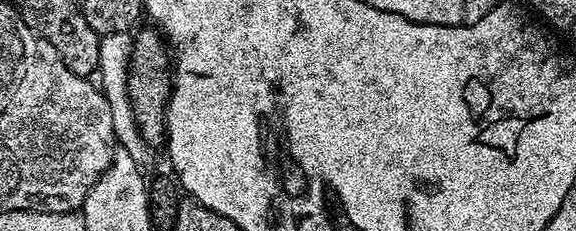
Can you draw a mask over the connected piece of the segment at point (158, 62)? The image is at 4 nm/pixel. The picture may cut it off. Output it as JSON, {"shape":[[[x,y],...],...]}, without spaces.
{"shape":[[[138,28],[133,37],[133,50],[129,60],[129,78],[127,79],[127,95],[131,107],[135,111],[135,123],[139,127],[139,135],[150,147],[166,140],[165,109],[169,105],[169,93],[173,89],[171,72],[171,53],[167,42],[156,28]]]}

